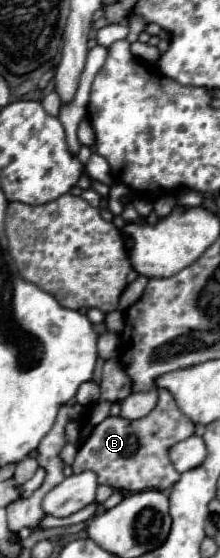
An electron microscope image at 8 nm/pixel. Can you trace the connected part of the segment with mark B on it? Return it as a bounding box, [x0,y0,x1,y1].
[71,389,193,493]

